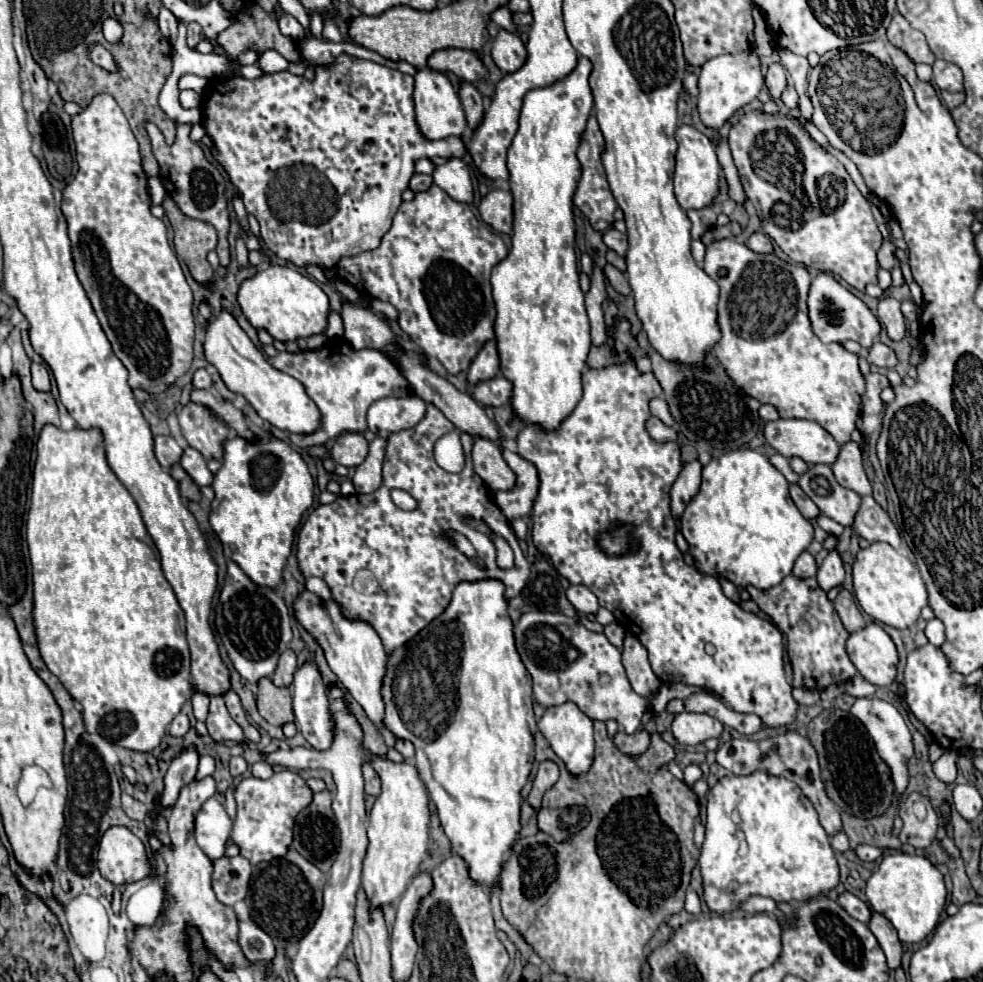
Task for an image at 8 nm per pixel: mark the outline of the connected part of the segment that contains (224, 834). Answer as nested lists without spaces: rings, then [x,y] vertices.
[[[209,798],[195,816],[195,838],[199,848],[217,860],[225,854],[225,842],[231,834],[231,818],[217,798]]]

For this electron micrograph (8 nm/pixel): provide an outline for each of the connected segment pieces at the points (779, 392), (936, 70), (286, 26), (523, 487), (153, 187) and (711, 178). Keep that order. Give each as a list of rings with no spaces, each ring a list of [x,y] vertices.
[[[717,240],[707,248],[703,270],[721,286],[717,316],[721,340],[713,346],[713,352],[733,384],[761,404],[773,404],[781,418],[819,422],[839,444],[849,442],[861,414],[865,378],[859,372],[855,354],[847,352],[841,344],[823,344],[811,330],[807,318],[807,292],[811,284],[807,268],[783,262],[775,254],[757,254],[735,240]]]
[[[945,60],[933,62],[933,84],[939,86],[939,90],[949,92],[961,92],[963,90],[963,74],[961,70]]]
[[[284,14],[279,21],[279,28],[283,35],[300,41],[305,37],[306,31],[299,22],[291,15]]]
[[[503,448],[503,458],[509,464],[509,468],[517,474],[517,484],[509,492],[497,492],[495,502],[501,508],[501,512],[511,520],[511,518],[525,518],[529,516],[533,508],[533,500],[537,498],[537,468],[529,464],[529,460],[521,458],[519,454],[509,452]]]
[[[149,178],[149,196],[151,196],[151,204],[163,204],[165,188],[159,178]]]
[[[679,126],[675,132],[675,138],[679,142],[679,150],[675,154],[675,174],[673,174],[675,198],[683,210],[705,208],[713,202],[719,188],[721,166],[717,162],[715,146],[703,132],[699,132],[693,126]]]

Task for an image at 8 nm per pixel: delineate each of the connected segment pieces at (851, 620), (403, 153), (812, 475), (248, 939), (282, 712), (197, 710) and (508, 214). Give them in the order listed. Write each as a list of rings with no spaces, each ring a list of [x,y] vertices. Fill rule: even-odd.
[[[841,588],[839,594],[837,594],[837,598],[833,600],[833,606],[835,606],[835,610],[837,610],[843,626],[849,632],[857,632],[857,630],[861,630],[865,626],[865,620],[863,620],[861,612],[859,612],[859,608],[855,604],[855,598],[851,596],[849,590]]]
[[[341,54],[329,68],[315,68],[315,78],[311,82],[289,72],[265,74],[257,80],[211,78],[203,104],[203,124],[215,142],[217,162],[227,170],[233,186],[243,194],[247,212],[259,220],[265,246],[279,258],[301,268],[305,264],[333,268],[343,256],[355,256],[377,248],[383,234],[391,228],[391,220],[401,204],[401,194],[407,190],[409,178],[415,172],[415,160],[431,156],[463,158],[467,154],[459,136],[425,140],[425,136],[417,132],[413,76],[349,54]]]
[[[815,464],[799,478],[803,492],[819,506],[819,510],[843,526],[851,526],[855,512],[861,504],[861,496],[849,488],[843,488],[827,464]]]
[[[239,920],[239,946],[251,962],[267,962],[275,956],[273,940],[255,922]]]
[[[269,678],[259,680],[257,708],[259,714],[273,726],[283,726],[287,722],[293,722],[295,718],[289,688],[277,688]]]
[[[195,694],[193,696],[193,714],[195,714],[195,718],[197,720],[201,720],[201,722],[205,722],[207,720],[207,708],[209,708],[209,698],[205,696],[205,694]]]
[[[491,190],[479,202],[481,218],[497,232],[511,234],[513,230],[513,196],[509,190]]]

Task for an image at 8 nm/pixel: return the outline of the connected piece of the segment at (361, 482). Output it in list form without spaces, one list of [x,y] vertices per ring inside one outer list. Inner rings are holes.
[[[377,436],[369,444],[367,460],[355,470],[355,474],[351,478],[357,494],[371,494],[381,486],[381,464],[383,464],[383,456],[385,456],[385,444],[387,444],[387,440],[381,436]]]

